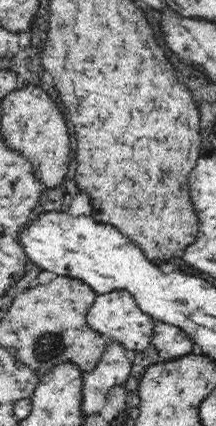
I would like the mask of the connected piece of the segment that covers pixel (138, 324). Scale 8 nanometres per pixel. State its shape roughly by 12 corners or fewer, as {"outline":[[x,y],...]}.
{"outline":[[126,290],[97,295],[90,330],[131,354],[151,346],[155,322]]}

